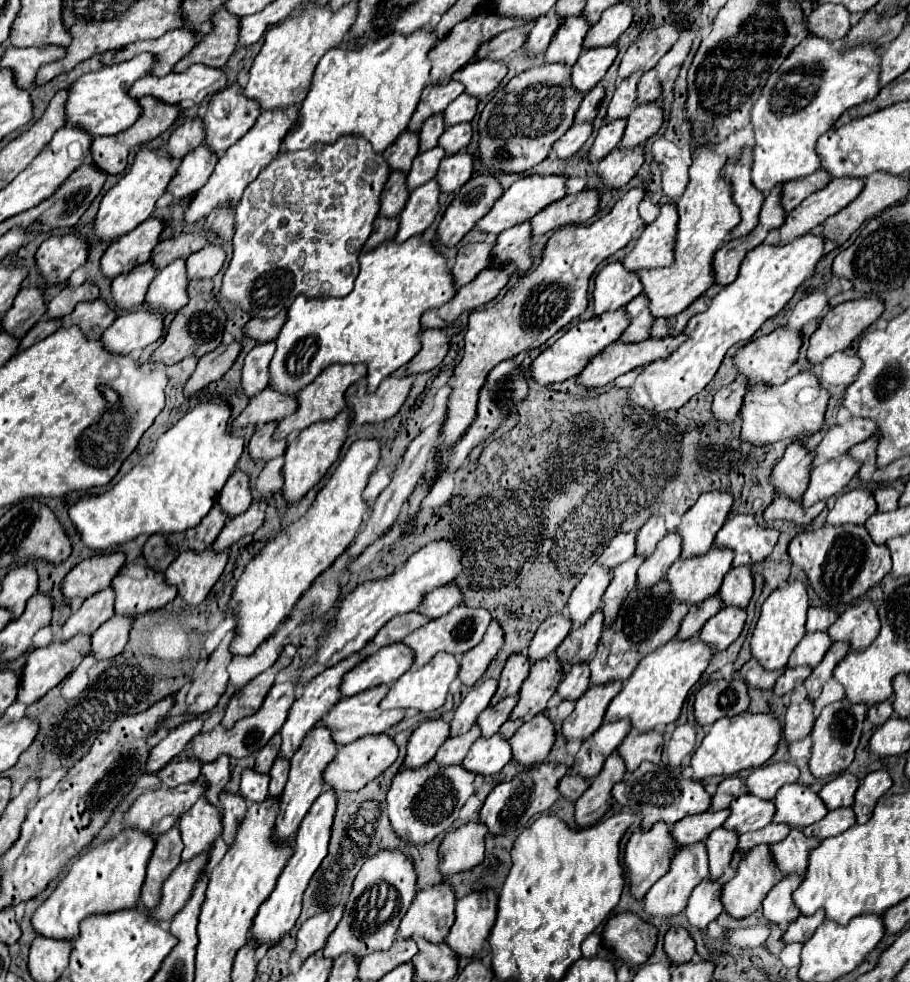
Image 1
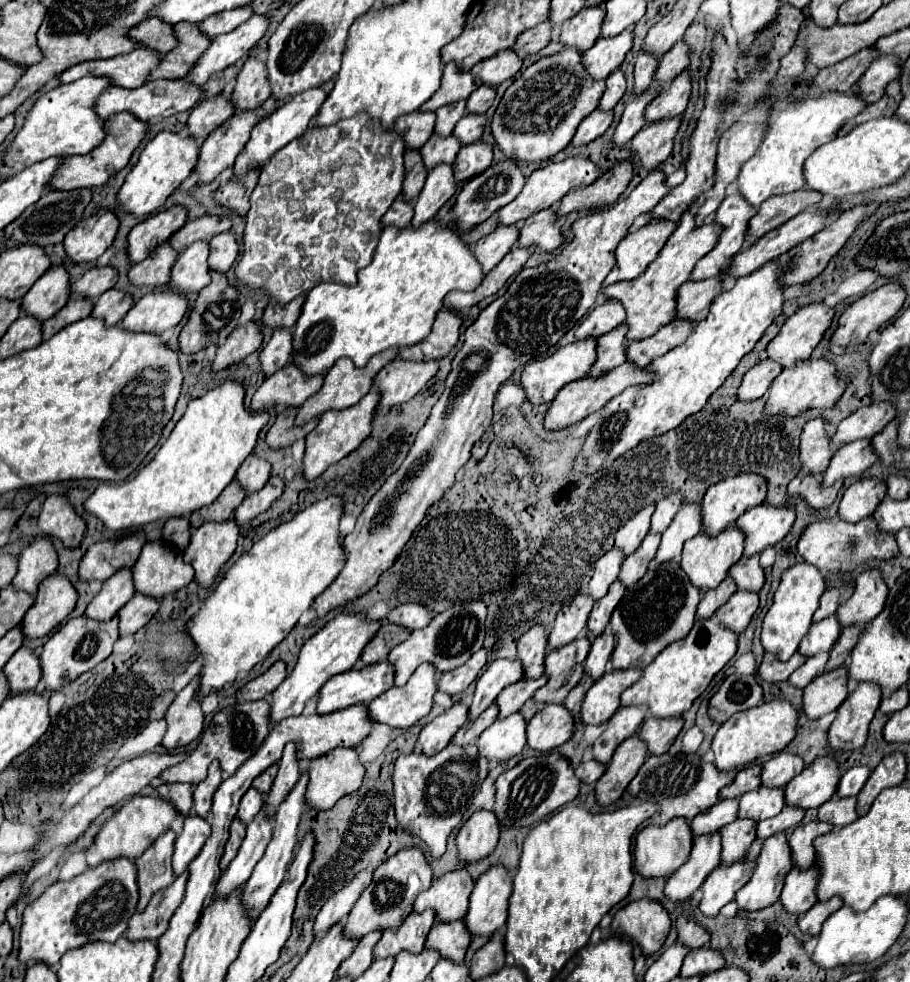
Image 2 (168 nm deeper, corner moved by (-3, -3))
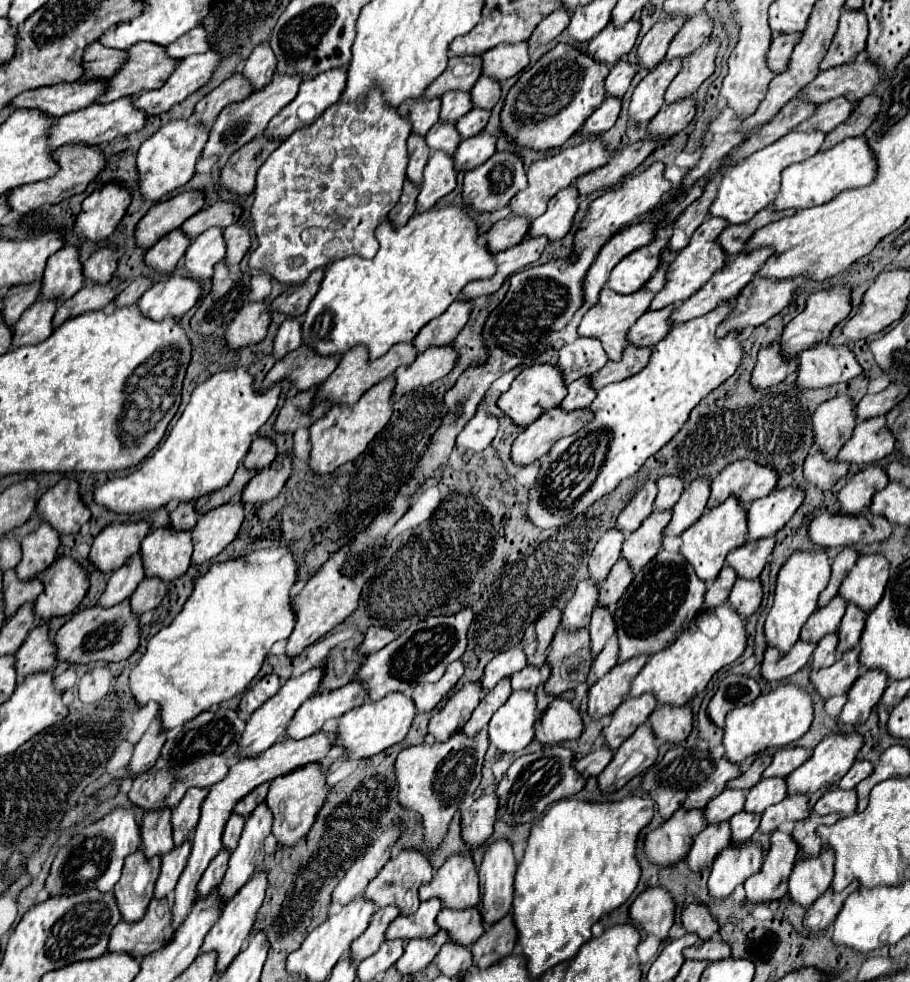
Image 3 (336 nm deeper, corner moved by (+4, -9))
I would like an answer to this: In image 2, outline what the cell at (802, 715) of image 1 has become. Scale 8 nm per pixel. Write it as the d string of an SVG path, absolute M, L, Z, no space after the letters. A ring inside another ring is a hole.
M844 667L818 675L808 687L804 687L804 715L810 721L820 719L826 713L832 713L848 695L848 679L844 679Z

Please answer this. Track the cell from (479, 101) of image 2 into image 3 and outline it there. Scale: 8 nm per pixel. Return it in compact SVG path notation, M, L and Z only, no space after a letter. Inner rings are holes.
M481 75L477 85L471 89L471 99L475 107L493 109L495 103L501 99L501 83L497 79Z

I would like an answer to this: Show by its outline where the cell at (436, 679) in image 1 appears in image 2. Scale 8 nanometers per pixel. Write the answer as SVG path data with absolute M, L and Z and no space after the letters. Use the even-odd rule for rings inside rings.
M422 663L404 687L394 685L386 693L378 695L374 701L368 703L368 711L372 713L372 719L376 723L386 723L392 727L412 727L416 721L420 721L424 715L428 715L432 711L440 675L442 673L432 663Z

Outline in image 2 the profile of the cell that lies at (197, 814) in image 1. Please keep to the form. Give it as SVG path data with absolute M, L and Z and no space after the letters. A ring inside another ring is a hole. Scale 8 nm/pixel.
M188 815L184 819L184 829L176 839L176 851L172 857L172 867L176 875L180 875L188 867L188 863L200 853L208 835L210 835L210 825L206 819L198 815Z

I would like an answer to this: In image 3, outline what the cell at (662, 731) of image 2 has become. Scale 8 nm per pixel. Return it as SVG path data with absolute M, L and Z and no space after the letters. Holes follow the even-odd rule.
M661 705L657 707L651 717L649 723L655 731L655 737L659 741L669 741L669 743L683 743L689 733L693 731L693 711L691 705Z

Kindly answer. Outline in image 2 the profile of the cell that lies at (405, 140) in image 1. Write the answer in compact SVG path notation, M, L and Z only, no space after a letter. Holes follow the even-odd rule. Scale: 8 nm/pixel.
M416 111L406 117L400 117L394 125L394 131L404 139L406 149L420 151L434 133L434 121L436 121L434 113Z

